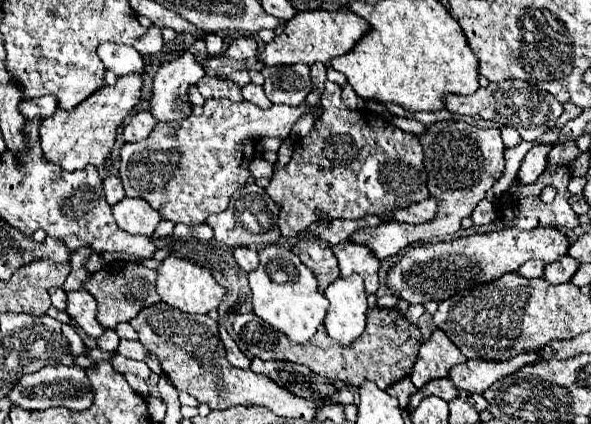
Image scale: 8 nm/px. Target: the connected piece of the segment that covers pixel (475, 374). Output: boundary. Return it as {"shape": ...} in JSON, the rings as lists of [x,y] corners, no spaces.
{"shape":[[[523,352],[505,362],[487,362],[487,360],[467,360],[465,364],[453,366],[449,378],[457,388],[483,394],[491,384],[499,378],[513,374],[515,370],[523,368],[525,364],[535,362],[535,352]]]}

